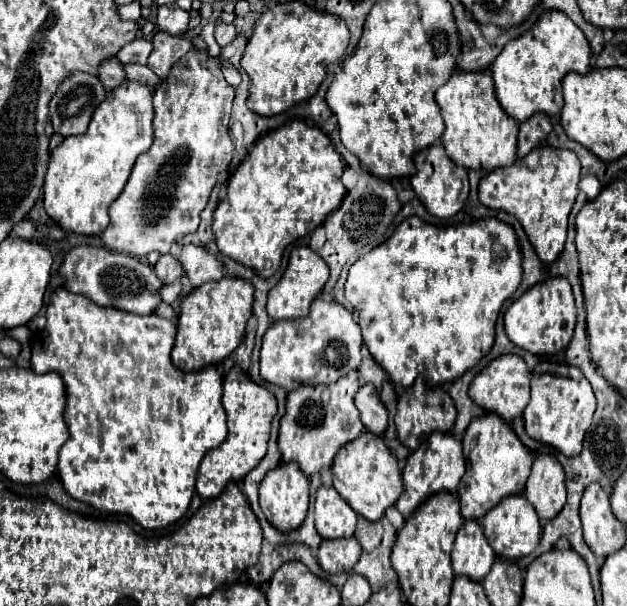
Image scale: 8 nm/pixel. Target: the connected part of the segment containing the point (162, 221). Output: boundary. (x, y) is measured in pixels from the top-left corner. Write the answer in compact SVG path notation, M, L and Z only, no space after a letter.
M192 46L190 52L182 56L178 64L174 64L170 76L154 90L154 144L148 152L138 156L126 188L110 206L110 226L96 236L102 246L144 260L150 252L170 252L174 242L198 230L200 212L208 202L218 174L222 170L228 170L234 152L234 144L228 134L232 102L234 88L226 84L222 76L222 64L210 56L208 50L198 50Z

